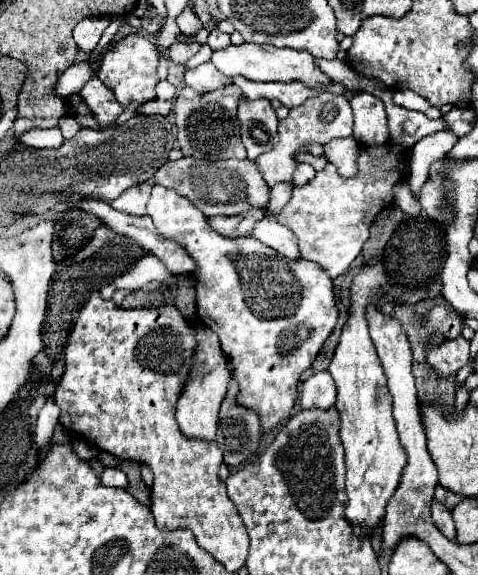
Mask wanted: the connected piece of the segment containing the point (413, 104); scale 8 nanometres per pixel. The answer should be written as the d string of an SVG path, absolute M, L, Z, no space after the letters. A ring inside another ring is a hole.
M400 89L400 91L396 91L396 93L394 93L394 103L400 105L400 107L404 107L404 109L416 109L416 111L422 111L424 115L434 117L434 119L438 119L438 117L442 115L440 109L432 107L426 99L422 99L420 95L416 95L416 93L410 91L410 89Z

